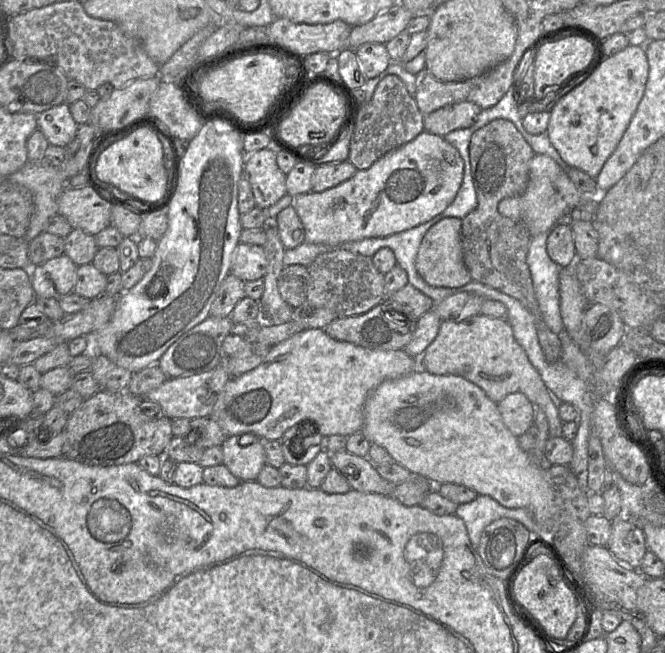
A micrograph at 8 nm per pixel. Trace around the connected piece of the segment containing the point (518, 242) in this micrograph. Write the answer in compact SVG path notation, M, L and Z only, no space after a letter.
M493 120L472 134L469 158L477 205L462 219L461 247L463 261L472 280L514 297L536 317L540 346L546 360L554 363L561 354L561 338L549 329L541 317L526 263L531 235L522 221L505 217L498 211L501 200L525 192L529 181L529 164L534 155L530 145L509 120Z

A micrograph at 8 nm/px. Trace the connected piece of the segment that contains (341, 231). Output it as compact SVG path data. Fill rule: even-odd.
M421 132L412 141L392 150L368 169L357 170L348 180L322 192L293 196L296 210L305 230L305 242L339 247L372 237L387 237L430 221L454 200L463 179L464 162L455 147L444 137Z

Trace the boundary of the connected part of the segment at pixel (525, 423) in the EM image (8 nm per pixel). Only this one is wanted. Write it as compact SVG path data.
M510 393L497 403L505 426L517 437L534 424L533 403L522 393Z

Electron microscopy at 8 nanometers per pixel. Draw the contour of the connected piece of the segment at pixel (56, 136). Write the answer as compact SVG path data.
M64 102L37 114L37 128L49 144L66 147L75 137L78 124L71 115L69 104Z

